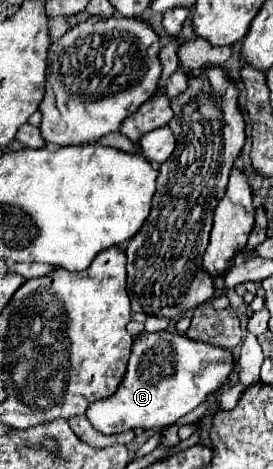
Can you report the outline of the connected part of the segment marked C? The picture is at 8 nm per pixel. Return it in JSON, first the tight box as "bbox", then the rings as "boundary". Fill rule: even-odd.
{"bbox":[86,331,234,435],"boundary":[[[158,331],[140,333],[134,339],[128,371],[118,391],[88,407],[86,417],[94,429],[104,435],[130,429],[166,429],[188,415],[210,393],[222,389],[234,371],[234,355],[228,349],[188,339],[186,335]]]}

